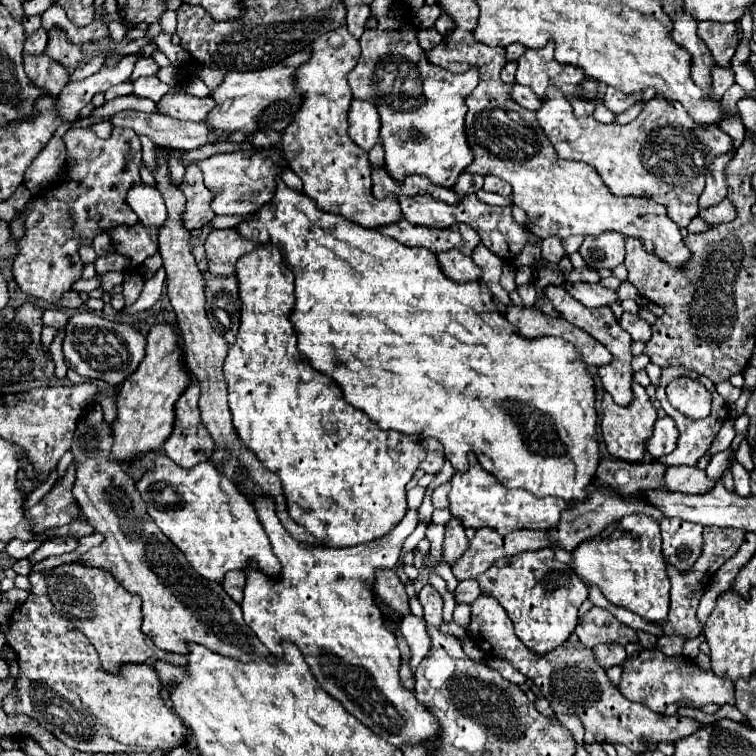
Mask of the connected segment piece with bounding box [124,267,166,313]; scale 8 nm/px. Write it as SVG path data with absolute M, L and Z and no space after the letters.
M162 267L150 280L145 282L138 300L133 305L125 307L124 310L128 313L137 313L150 309L161 297L165 279L166 273Z

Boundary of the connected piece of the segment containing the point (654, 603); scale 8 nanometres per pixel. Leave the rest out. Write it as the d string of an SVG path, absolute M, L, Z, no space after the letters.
M634 514L620 520L620 528L608 538L582 542L574 552L574 572L600 588L604 598L622 606L650 622L664 624L668 620L670 580L666 574L666 560L660 548L660 526L652 516Z

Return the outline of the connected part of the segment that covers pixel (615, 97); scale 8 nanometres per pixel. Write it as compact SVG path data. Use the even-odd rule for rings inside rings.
M608 86L606 96L604 96L604 106L610 108L614 114L622 114L626 112L630 106L638 104L642 98L640 96L622 96L616 88Z

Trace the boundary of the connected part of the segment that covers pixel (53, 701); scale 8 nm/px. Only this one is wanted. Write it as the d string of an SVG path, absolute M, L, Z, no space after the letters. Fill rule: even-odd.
M30 594L24 604L16 606L16 610L10 616L10 632L6 636L6 642L16 652L16 662L20 666L18 680L14 686L16 692L8 694L2 702L4 706L2 710L8 716L16 716L16 714L32 716L68 748L88 752L88 754L98 754L98 752L152 754L154 750L166 754L172 748L184 746L188 742L190 736L188 726L180 718L176 718L170 706L160 698L162 684L154 666L136 664L136 666L126 666L122 674L106 672L98 660L96 650L92 650L88 638L80 634L80 630L76 630L72 622L56 614L48 596Z

